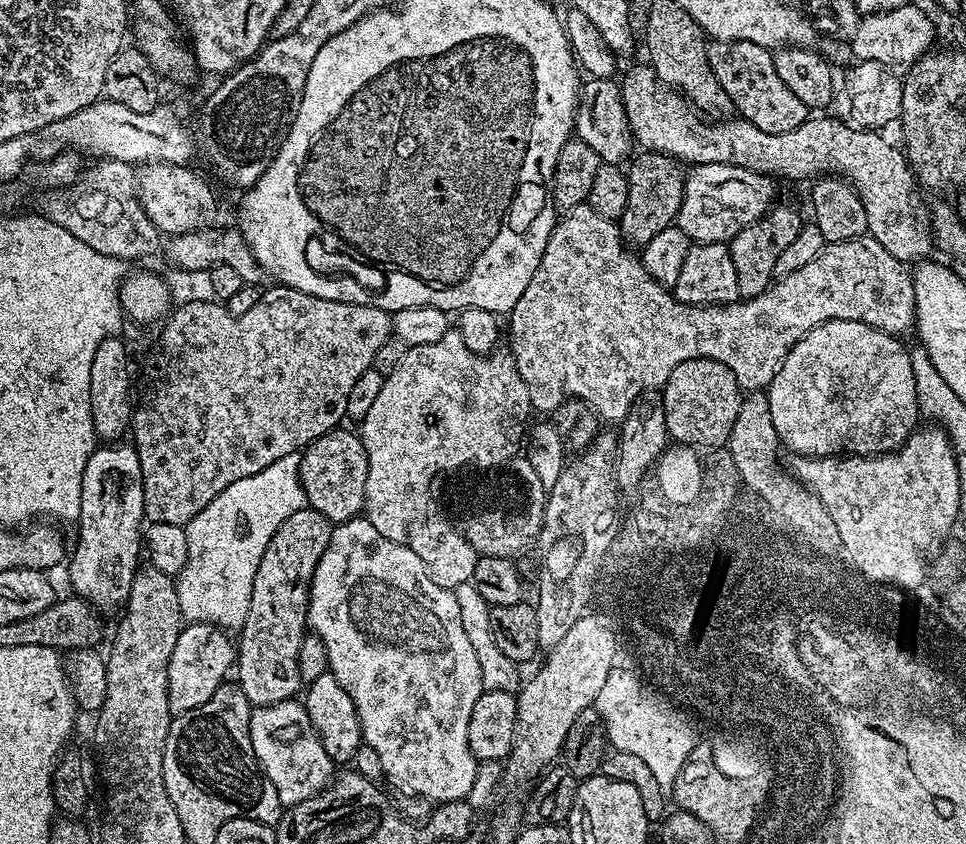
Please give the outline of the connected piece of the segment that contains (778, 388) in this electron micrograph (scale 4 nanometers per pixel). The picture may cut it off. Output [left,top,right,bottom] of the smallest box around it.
[766,320,922,458]

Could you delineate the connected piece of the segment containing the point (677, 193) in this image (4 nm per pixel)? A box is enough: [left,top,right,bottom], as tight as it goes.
[618,150,686,246]

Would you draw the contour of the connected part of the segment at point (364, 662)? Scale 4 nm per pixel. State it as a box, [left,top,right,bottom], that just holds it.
[308,518,486,805]

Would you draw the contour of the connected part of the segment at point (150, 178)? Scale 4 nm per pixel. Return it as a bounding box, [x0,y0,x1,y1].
[138,160,217,236]

